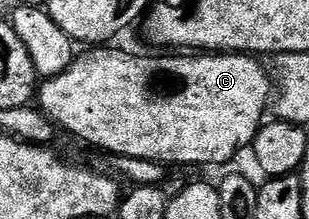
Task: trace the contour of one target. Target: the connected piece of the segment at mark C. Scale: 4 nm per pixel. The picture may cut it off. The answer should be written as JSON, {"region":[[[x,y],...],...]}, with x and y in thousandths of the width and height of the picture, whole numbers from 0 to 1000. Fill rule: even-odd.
{"region":[[[285,224],[275,251],[249,247],[243,265],[236,265],[230,297],[217,306],[217,315],[194,338],[188,352],[175,352],[172,361],[139,365],[126,384],[123,397],[123,489],[126,502],[142,511],[142,530],[149,530],[172,571],[184,584],[194,580],[207,598],[223,598],[227,612],[236,616],[246,635],[262,635],[272,653],[288,653],[298,671],[327,671],[337,685],[337,699],[350,708],[392,708],[395,717],[440,717],[447,726],[482,726],[485,735],[498,735],[502,744],[528,744],[534,753],[560,753],[557,744],[573,744],[583,763],[673,763],[683,744],[738,744],[751,721],[761,717],[764,703],[773,699],[777,685],[812,676],[816,653],[828,639],[828,612],[838,607],[848,566],[858,557],[861,530],[854,530],[854,502],[871,502],[874,457],[887,434],[887,379],[874,356],[874,324],[851,306],[845,274],[838,265],[819,260],[799,242],[570,242],[560,269],[463,269],[453,251],[411,251],[401,233],[350,233],[362,224]],[[505,416],[583,416],[583,434],[557,434],[557,452],[544,452],[544,434],[505,434]]]}

